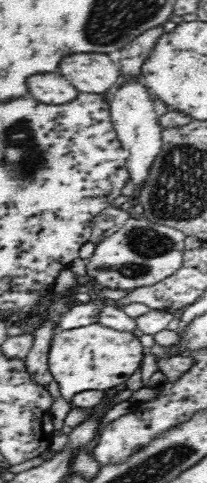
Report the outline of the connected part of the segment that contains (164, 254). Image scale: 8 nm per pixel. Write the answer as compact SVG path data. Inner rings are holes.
M128 218L116 233L96 244L92 256L84 259L86 275L106 289L130 291L154 285L182 267L184 239L184 233L168 225L158 225L146 218Z

